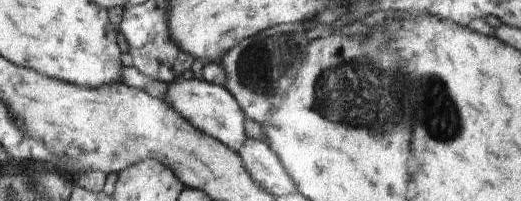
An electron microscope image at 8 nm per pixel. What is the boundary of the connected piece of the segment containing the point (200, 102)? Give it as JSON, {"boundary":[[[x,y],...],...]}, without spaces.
{"boundary":[[[179,77],[168,84],[163,100],[189,123],[192,123],[194,128],[230,147],[234,152],[238,147],[244,146],[250,138],[245,133],[243,110],[225,86],[218,86],[203,79]]]}

